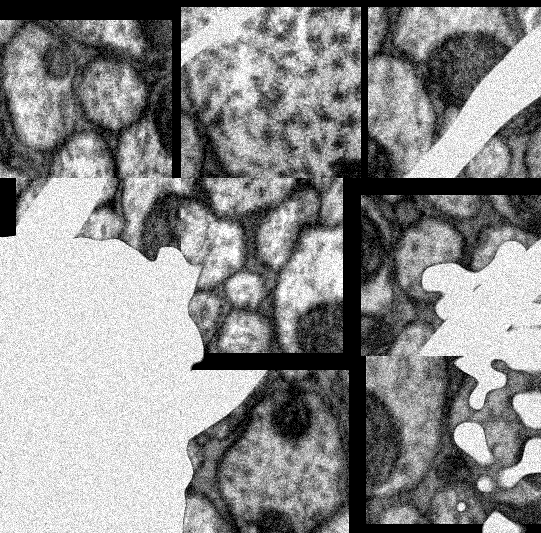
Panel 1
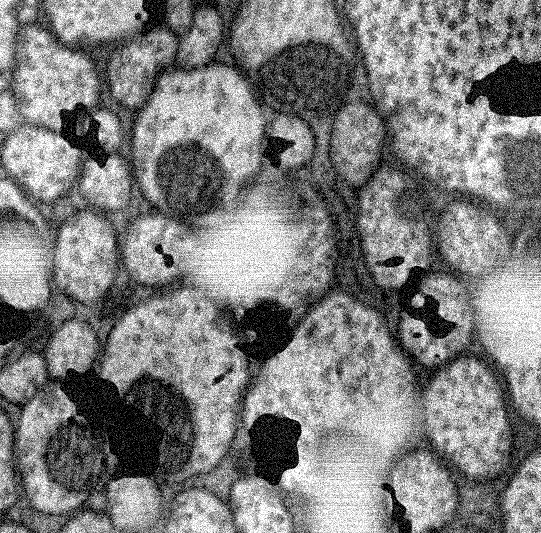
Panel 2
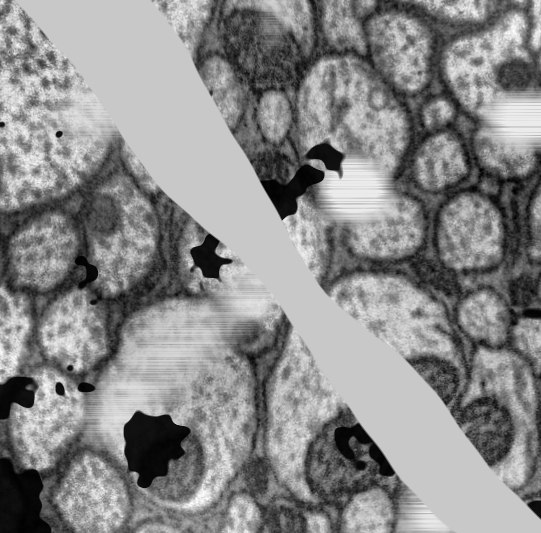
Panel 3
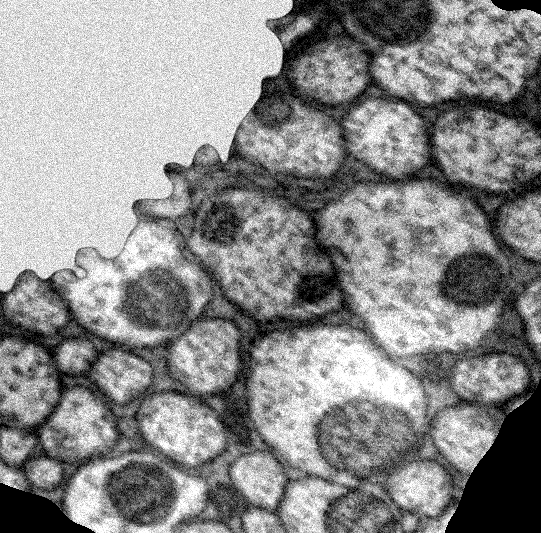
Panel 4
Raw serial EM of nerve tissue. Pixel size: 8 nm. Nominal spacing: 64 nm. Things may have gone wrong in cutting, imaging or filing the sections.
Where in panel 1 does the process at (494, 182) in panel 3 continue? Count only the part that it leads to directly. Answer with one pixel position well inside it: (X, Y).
(406, 215)

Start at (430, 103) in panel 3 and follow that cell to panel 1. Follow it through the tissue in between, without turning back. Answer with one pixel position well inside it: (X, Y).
(245, 289)

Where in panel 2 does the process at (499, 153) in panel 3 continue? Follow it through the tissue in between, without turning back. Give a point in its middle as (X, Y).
(45, 164)

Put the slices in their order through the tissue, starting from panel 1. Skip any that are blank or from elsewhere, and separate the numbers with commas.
1, 2, 4, 3

